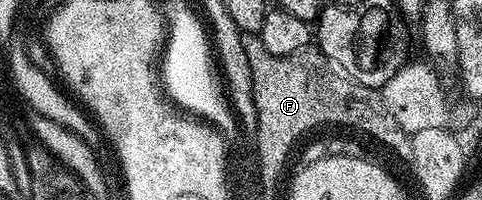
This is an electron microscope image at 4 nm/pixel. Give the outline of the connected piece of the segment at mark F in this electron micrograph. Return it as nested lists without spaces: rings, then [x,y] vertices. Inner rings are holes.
[[[243,33],[242,34],[242,42],[244,43],[244,55],[248,55],[248,68],[251,71],[251,83],[252,83],[252,95],[254,96],[255,107],[256,107],[256,127],[257,132],[260,135],[260,155],[268,155],[268,165],[266,165],[266,169],[274,169],[278,163],[287,164],[289,160],[289,153],[297,141],[298,136],[301,133],[306,133],[309,129],[314,129],[317,125],[338,125],[334,127],[345,127],[350,131],[357,131],[360,133],[367,133],[368,135],[377,135],[380,139],[386,139],[386,143],[390,143],[392,147],[396,147],[406,159],[412,159],[413,156],[413,148],[412,148],[412,135],[408,134],[404,131],[404,127],[400,127],[400,123],[396,123],[396,119],[392,119],[392,115],[388,115],[388,111],[384,107],[384,103],[382,102],[381,92],[377,89],[369,89],[368,87],[364,87],[360,82],[353,81],[352,78],[346,76],[345,73],[339,71],[335,66],[330,64],[330,60],[325,57],[317,47],[307,47],[305,49],[301,49],[300,51],[296,51],[292,55],[284,55],[283,57],[277,57],[276,55],[272,55],[272,51],[268,51],[268,47],[264,47],[264,43],[260,40],[257,33]]]

